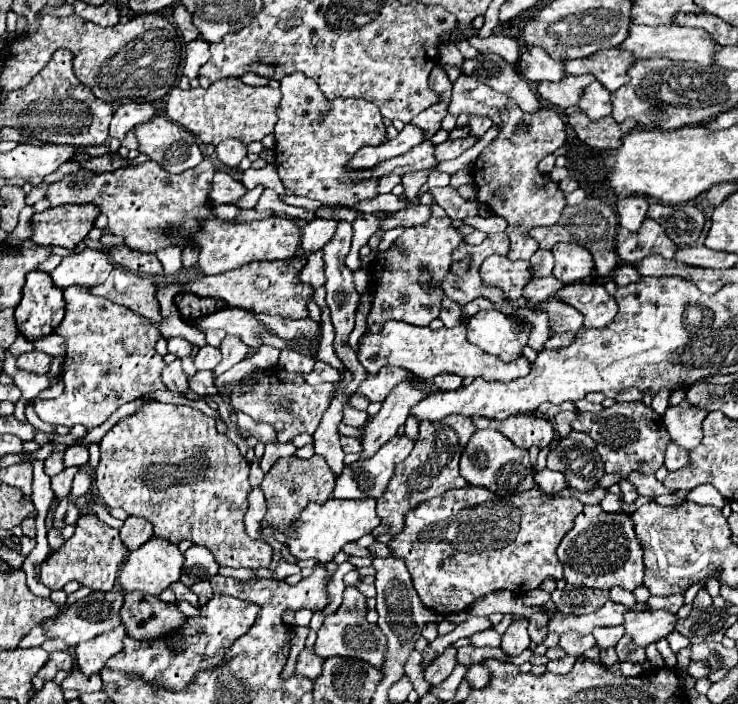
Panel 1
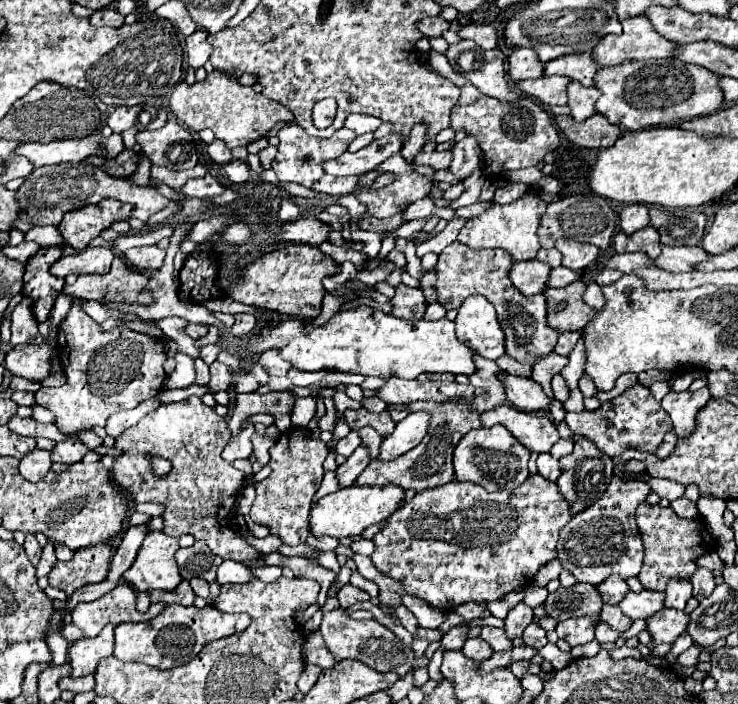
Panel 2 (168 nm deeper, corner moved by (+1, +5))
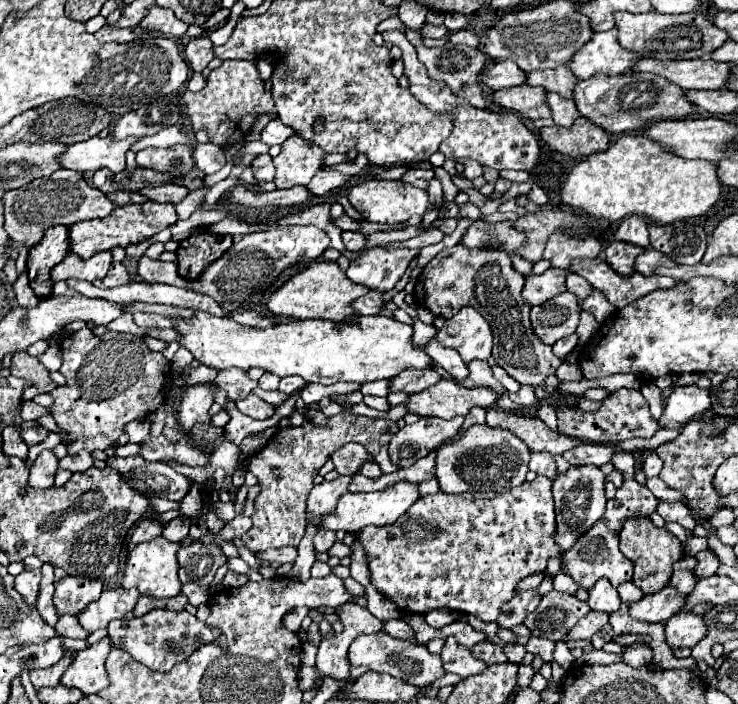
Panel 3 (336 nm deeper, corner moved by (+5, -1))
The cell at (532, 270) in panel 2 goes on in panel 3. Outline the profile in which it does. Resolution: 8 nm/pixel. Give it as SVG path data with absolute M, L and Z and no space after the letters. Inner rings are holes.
M549 268L545 274L529 274L525 278L525 288L523 288L523 298L529 304L545 304L553 300L557 294L563 294L567 290L565 286L565 270L555 270Z

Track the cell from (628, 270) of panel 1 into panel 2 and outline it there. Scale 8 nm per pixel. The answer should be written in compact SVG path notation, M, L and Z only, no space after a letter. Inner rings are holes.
M603 268L603 270L597 274L595 282L597 282L599 286L603 286L603 284L613 284L615 280L619 280L619 278L621 278L621 274L623 274L623 272L619 272L619 270L613 270L613 268Z

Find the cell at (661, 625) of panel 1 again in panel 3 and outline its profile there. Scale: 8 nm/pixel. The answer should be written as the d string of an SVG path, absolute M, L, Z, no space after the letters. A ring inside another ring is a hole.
M681 612L681 616L673 616L673 620L665 624L665 634L667 644L673 650L683 646L693 648L707 636L707 624L703 622L703 616L697 616L693 612Z

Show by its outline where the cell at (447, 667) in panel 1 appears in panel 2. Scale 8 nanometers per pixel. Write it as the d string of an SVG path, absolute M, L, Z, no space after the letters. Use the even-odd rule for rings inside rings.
M453 626L443 638L441 638L441 650L449 652L449 650L461 650L461 646L467 640L467 628L463 626Z

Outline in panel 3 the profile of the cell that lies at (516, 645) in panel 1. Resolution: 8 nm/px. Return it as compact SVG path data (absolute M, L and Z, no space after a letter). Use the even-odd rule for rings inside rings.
M515 590L513 598L507 604L503 604L497 624L509 630L517 624L523 624L525 616L531 614L539 606L541 598L543 596L537 590Z

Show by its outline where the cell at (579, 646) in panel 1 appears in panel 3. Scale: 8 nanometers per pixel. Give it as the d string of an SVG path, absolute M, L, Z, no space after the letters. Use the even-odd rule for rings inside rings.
M589 612L585 614L571 630L569 630L569 638L571 640L589 640L595 632L599 632L605 624L609 622L609 614L605 612Z

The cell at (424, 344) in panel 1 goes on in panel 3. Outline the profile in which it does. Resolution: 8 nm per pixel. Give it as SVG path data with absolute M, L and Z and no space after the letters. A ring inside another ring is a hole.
M193 312L191 318L179 318L173 322L173 330L179 334L177 342L187 348L195 360L215 370L249 370L257 366L281 378L295 374L305 382L365 384L393 378L405 368L421 370L433 366L433 360L425 354L425 350L413 346L413 328L383 314L357 316L357 320L345 324L333 324L329 320L291 320L267 330L259 330L237 324L233 318L217 318L209 312Z

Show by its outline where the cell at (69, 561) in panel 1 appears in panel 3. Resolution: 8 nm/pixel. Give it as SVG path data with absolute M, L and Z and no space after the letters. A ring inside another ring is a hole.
M67 576L65 580L57 582L53 596L57 616L81 614L93 600L101 596L101 588L101 580L89 580L79 576Z

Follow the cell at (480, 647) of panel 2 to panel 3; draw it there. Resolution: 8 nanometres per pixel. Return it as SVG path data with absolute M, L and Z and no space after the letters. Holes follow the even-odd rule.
M483 640L483 642L475 644L475 646L471 648L471 652L473 652L473 656L477 656L479 660L483 660L487 666L507 662L507 656L505 656L503 648L497 646L497 644L493 644L493 642L489 642L489 640Z

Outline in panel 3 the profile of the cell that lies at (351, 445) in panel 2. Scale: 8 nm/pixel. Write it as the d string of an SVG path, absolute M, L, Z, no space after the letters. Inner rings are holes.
M349 442L343 448L339 448L337 452L333 452L331 460L335 464L335 470L341 476L353 476L353 474L357 474L361 470L361 466L365 462L373 462L373 456L361 444Z

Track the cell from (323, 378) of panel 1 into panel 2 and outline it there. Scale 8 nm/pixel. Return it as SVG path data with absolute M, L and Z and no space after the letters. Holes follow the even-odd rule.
M291 368L289 374L287 374L287 378L289 378L295 386L311 386L311 384L319 382L325 374L327 374L327 370L323 370L323 372L301 372L301 370L297 370L297 368Z

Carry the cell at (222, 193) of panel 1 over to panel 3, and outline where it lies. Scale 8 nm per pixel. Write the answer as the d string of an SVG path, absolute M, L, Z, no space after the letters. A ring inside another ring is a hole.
M161 184L161 186L153 186L153 188L143 188L143 190L139 190L139 194L153 202L179 204L189 194L189 190L183 186L177 186L177 184Z

